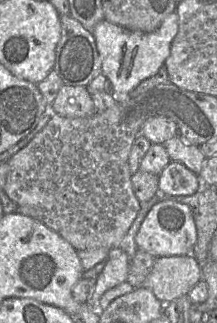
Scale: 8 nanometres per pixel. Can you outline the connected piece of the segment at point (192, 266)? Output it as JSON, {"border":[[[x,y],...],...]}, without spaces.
{"border":[[[164,256],[155,259],[142,287],[149,289],[165,304],[188,295],[200,280],[200,264],[194,256]]]}

